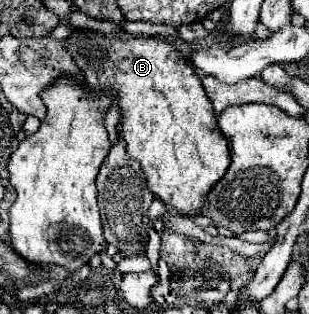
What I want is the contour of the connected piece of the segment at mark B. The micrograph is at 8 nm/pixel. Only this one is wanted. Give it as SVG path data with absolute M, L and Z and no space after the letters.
M72 30L68 38L68 52L84 74L86 84L94 92L106 92L110 96L120 96L122 108L122 128L120 136L126 142L128 154L142 164L146 182L154 196L158 196L176 214L196 216L206 204L208 192L220 182L230 166L228 140L218 130L218 118L212 110L212 102L206 96L196 70L178 54L178 50L158 38L106 38L102 34Z

